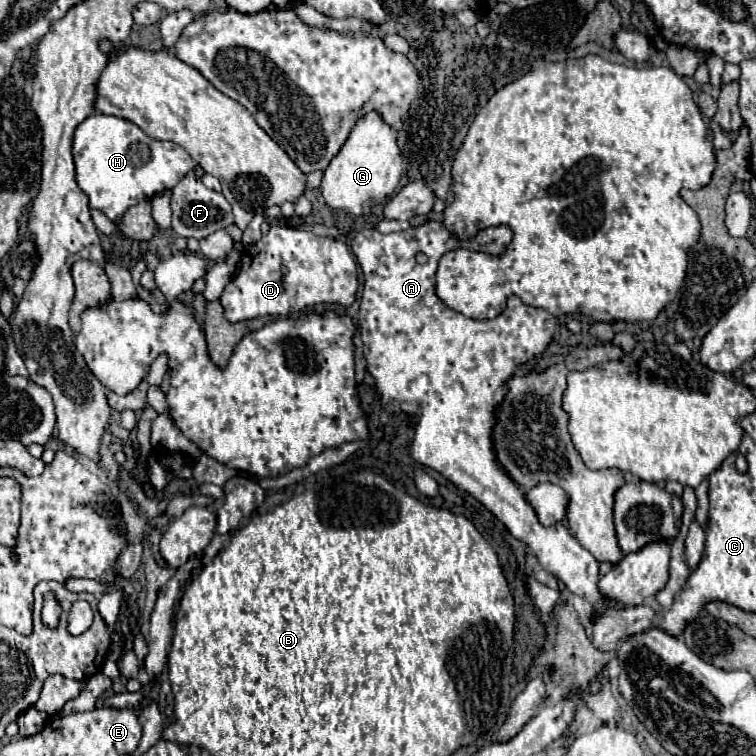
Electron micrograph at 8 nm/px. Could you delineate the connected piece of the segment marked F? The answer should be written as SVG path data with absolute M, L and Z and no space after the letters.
M189 171L175 187L171 197L171 209L173 209L173 231L181 237L195 237L203 239L219 229L225 229L233 223L233 213L229 201L223 197L223 193L207 189L201 179L195 175L195 171Z

